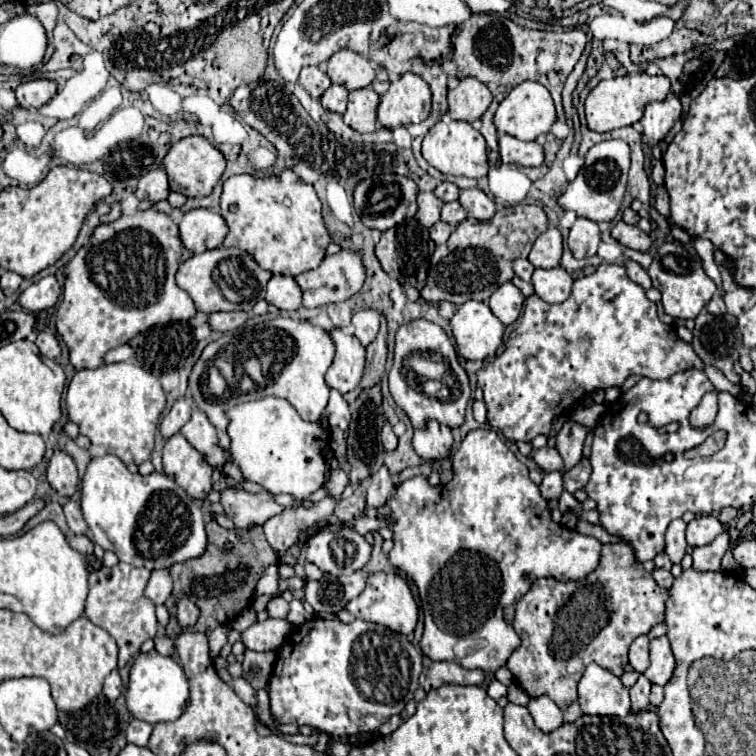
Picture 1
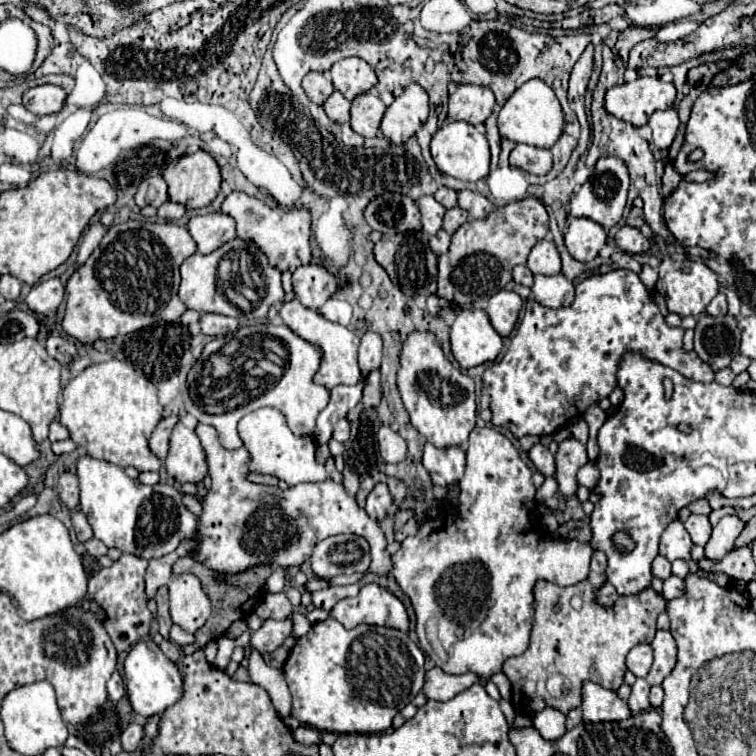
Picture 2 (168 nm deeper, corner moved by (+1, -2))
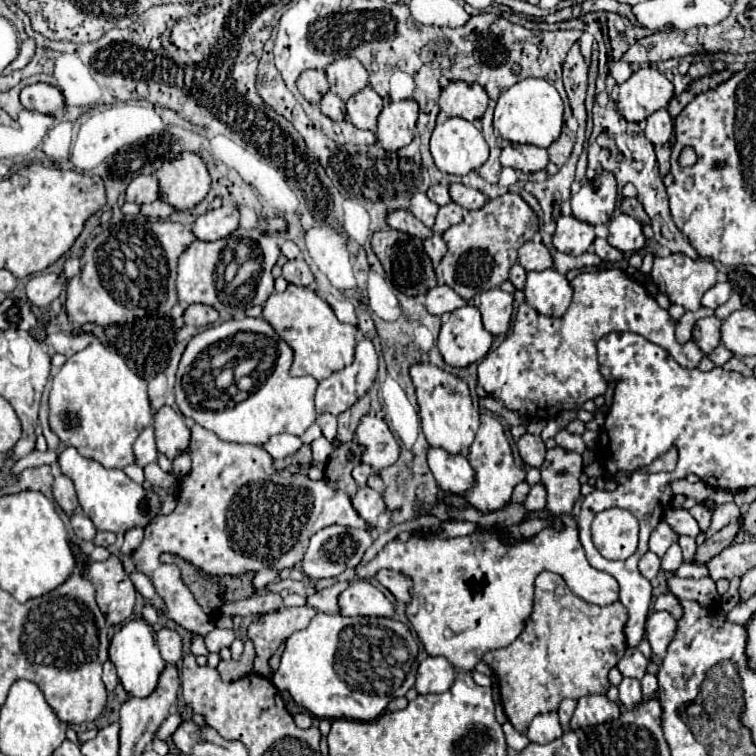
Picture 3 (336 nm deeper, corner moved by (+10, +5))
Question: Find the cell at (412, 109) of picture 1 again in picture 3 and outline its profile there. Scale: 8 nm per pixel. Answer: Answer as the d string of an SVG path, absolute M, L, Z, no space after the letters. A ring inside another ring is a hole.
M414 100L390 102L378 118L378 142L384 150L396 152L408 146L414 138L414 126L418 118L418 104Z

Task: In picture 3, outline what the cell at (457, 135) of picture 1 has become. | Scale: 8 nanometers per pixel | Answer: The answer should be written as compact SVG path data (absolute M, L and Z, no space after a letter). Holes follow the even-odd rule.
M448 118L444 124L436 124L430 140L430 152L434 156L436 166L448 174L468 174L478 170L488 160L488 144L482 132L464 118Z

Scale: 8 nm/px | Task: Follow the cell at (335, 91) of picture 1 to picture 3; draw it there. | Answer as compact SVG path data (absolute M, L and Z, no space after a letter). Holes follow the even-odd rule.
M328 92L322 100L320 100L320 110L322 114L326 114L328 118L340 122L346 118L346 104L344 100L340 100L334 92Z

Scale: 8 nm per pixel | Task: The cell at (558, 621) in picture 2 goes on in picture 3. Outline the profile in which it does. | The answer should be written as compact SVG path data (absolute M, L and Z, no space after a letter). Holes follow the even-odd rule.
M554 572L538 574L534 588L532 614L520 636L510 646L484 654L484 662L498 676L504 712L520 734L526 734L536 714L556 712L564 698L606 694L608 672L626 652L626 608L620 602L602 606L596 616L596 606L578 598Z

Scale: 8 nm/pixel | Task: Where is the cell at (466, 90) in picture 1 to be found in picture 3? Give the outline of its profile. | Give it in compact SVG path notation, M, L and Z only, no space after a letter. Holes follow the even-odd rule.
M450 82L450 86L442 90L438 104L440 110L446 112L446 116L458 116L474 122L486 112L488 96L480 84Z

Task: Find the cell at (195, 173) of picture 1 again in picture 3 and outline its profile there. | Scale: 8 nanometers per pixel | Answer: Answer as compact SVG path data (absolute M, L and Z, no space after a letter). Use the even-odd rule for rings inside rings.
M182 152L178 158L166 162L156 178L160 182L160 200L176 210L190 210L198 206L210 190L210 174L200 156Z

